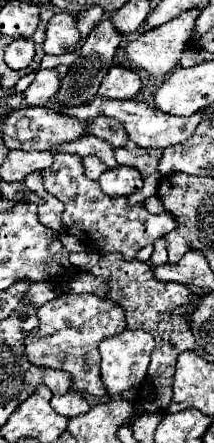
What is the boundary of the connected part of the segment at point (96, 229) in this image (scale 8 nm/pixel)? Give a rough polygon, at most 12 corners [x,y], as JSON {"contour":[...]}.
{"contour":[[57,152],[43,184],[87,250],[135,260],[177,228],[169,212],[103,194]]}

